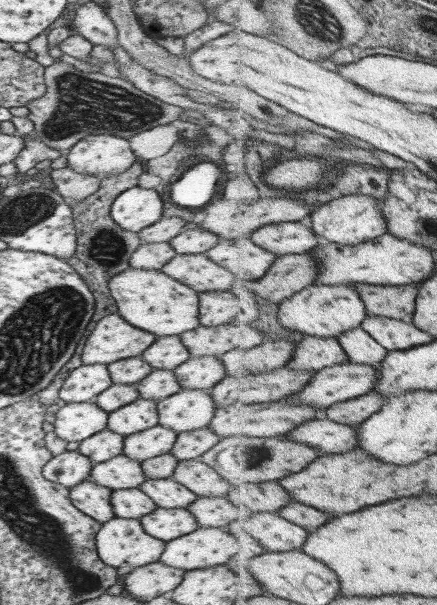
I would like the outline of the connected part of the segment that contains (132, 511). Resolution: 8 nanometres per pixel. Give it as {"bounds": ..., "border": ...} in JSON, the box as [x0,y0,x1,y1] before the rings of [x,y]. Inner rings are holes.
{"bounds":[110,488,156,519],"border":[[[139,488],[118,489],[110,493],[112,512],[117,517],[139,519],[151,513],[156,505]]]}

